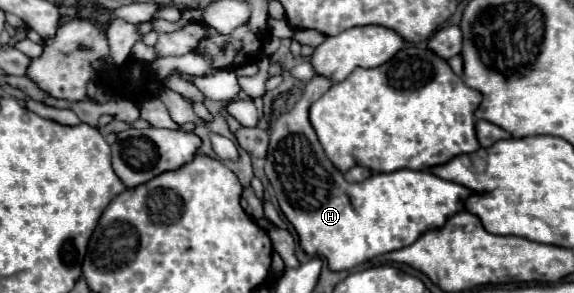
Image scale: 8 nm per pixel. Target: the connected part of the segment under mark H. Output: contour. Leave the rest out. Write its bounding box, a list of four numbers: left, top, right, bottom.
[265,75,471,271]

